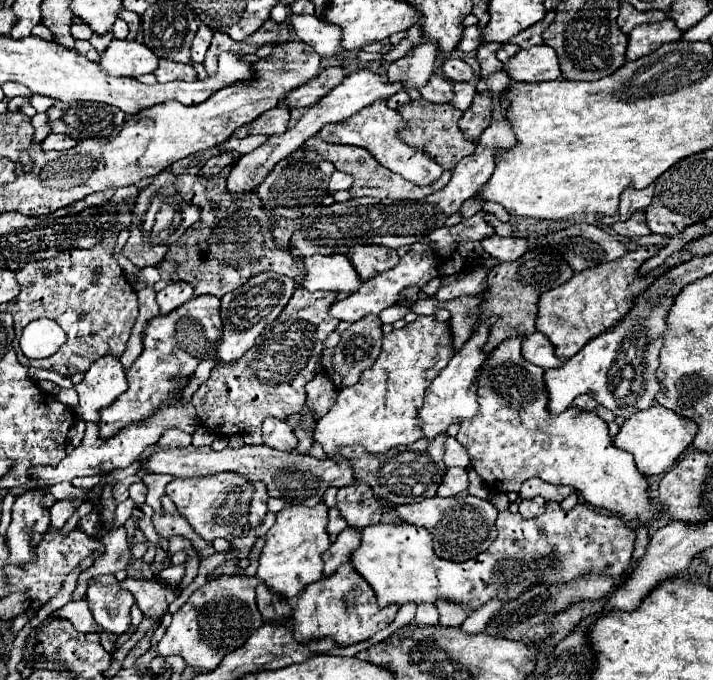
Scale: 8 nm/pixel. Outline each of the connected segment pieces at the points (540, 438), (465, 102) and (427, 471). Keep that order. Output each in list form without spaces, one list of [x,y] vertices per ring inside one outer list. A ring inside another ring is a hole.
[[[521,336],[505,340],[489,354],[483,368],[479,370],[479,412],[475,418],[463,420],[455,436],[457,442],[467,448],[471,468],[475,468],[475,472],[493,492],[519,492],[521,484],[531,476],[539,476],[541,480],[551,484],[573,486],[577,492],[581,492],[587,504],[613,512],[615,516],[623,518],[623,522],[627,522],[627,528],[647,528],[653,520],[657,520],[659,508],[649,500],[649,482],[637,470],[633,456],[613,446],[613,440],[607,432],[607,424],[601,422],[597,414],[577,412],[575,408],[567,408],[561,414],[547,412],[547,390],[543,384],[545,370],[523,360],[521,340]]]
[[[455,82],[453,92],[455,92],[455,100],[451,102],[451,106],[459,108],[459,110],[467,110],[467,106],[471,106],[471,102],[475,98],[473,82]]]
[[[439,434],[439,438],[433,440],[421,438],[413,444],[391,448],[383,454],[367,454],[367,450],[361,446],[343,446],[343,456],[353,464],[355,480],[371,486],[377,498],[383,498],[391,504],[411,504],[437,494],[443,474],[447,472],[447,466],[443,464],[445,438],[447,434]]]

